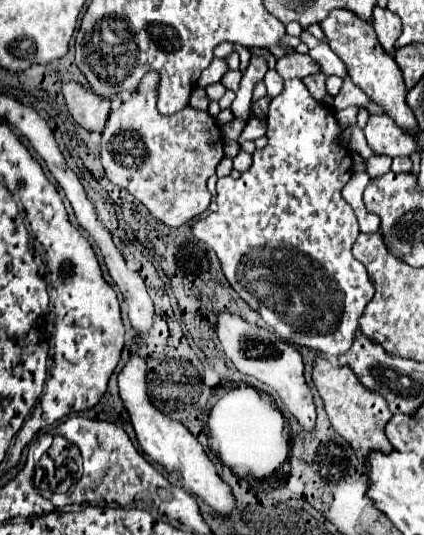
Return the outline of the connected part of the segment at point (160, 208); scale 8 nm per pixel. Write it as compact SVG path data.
M145 75L137 93L133 93L131 99L125 101L119 109L111 111L101 139L101 163L105 175L115 185L127 189L133 197L137 197L153 217L171 227L179 227L209 207L211 193L207 189L207 179L215 173L217 163L225 157L223 139L215 119L207 111L197 111L187 105L183 111L179 111L179 115L159 115L155 107L157 81L159 79L155 75Z

